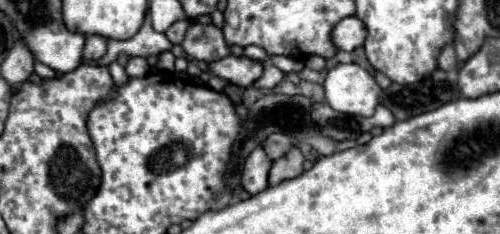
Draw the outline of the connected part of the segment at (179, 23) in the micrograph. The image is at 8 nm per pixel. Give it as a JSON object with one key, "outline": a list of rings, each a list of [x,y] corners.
{"outline":[[[182,18],[182,20],[176,20],[164,34],[168,36],[168,40],[172,44],[180,44],[184,40],[184,34],[186,34],[186,28],[190,26],[190,20],[188,18]]]}

